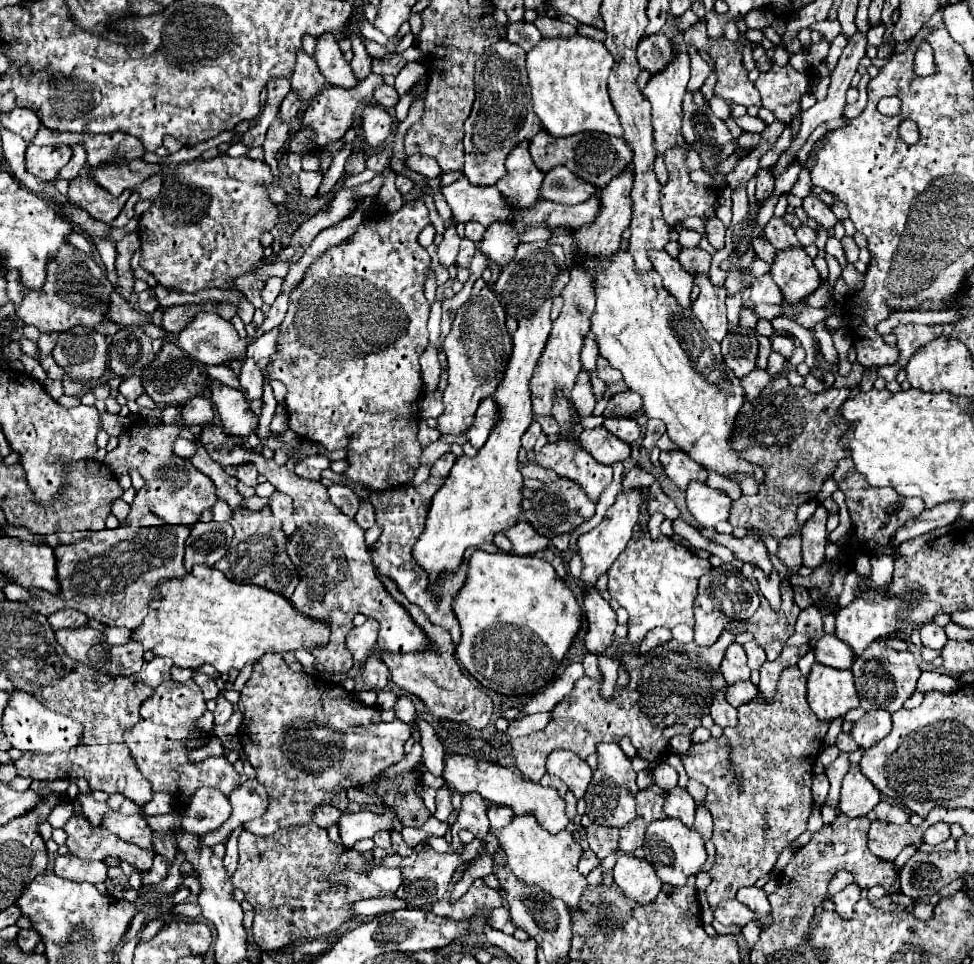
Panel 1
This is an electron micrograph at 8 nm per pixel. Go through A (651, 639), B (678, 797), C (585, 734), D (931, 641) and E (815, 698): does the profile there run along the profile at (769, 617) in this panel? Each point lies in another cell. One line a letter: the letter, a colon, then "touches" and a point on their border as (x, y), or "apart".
A: apart
B: apart
C: touches (730, 632)
D: apart
E: apart

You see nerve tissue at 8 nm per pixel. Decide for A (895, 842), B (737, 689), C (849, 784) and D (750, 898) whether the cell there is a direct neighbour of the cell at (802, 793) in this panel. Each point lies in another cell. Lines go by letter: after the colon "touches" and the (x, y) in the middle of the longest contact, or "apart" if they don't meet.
A: apart
B: touches (749, 701)
C: apart
D: touches (742, 887)

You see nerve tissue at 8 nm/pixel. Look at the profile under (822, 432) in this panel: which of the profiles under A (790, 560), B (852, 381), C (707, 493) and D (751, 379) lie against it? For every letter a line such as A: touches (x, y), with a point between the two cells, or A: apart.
A: touches (789, 535)
B: touches (841, 388)
C: touches (729, 510)
D: touches (761, 391)

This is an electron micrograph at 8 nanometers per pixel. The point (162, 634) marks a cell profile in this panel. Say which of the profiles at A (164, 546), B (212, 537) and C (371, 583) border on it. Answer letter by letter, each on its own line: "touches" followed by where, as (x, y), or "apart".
A: touches (155, 596)
B: touches (200, 563)
C: touches (312, 619)

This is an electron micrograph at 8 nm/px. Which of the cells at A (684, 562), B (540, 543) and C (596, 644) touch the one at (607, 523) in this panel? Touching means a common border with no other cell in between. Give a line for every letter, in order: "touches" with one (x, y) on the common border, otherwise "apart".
A: touches (619, 554)
B: apart
C: touches (588, 589)

